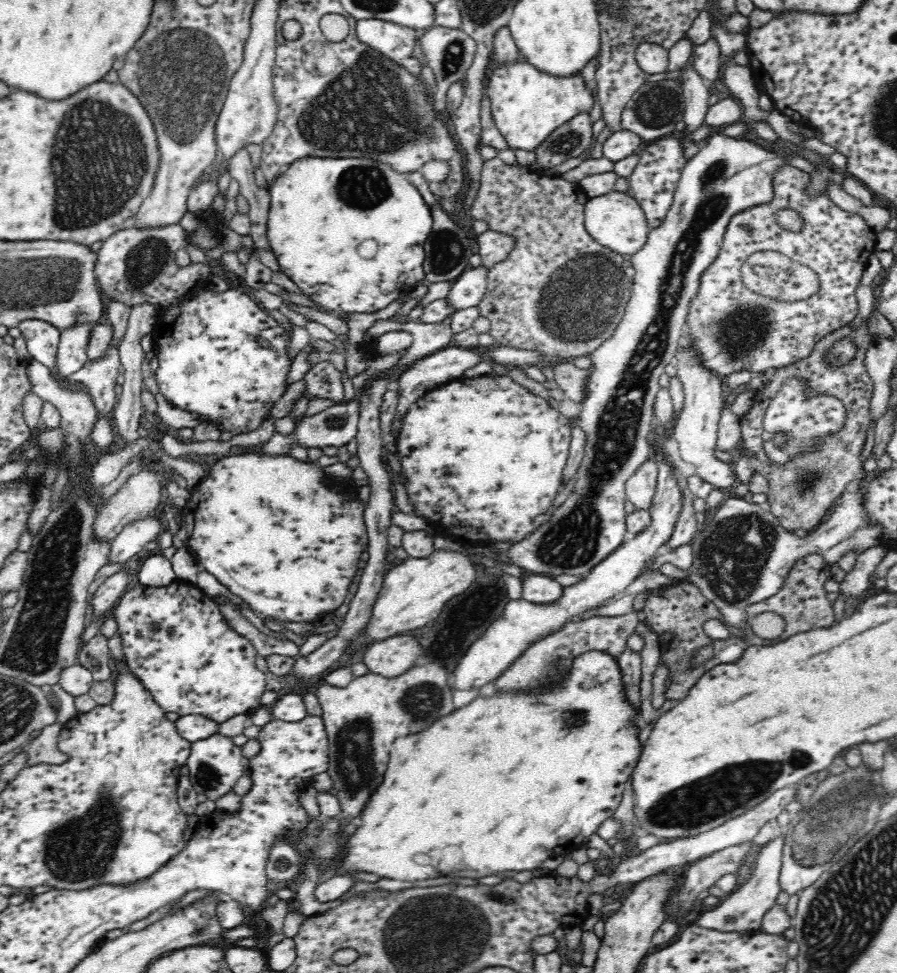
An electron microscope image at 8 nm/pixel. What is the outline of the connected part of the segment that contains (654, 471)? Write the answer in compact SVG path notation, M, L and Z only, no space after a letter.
M653 457L644 462L626 482L626 497L637 509L650 508L657 490L658 474L660 474L659 462Z

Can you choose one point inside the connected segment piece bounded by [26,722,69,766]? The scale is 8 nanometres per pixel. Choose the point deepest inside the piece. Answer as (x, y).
(43, 749)

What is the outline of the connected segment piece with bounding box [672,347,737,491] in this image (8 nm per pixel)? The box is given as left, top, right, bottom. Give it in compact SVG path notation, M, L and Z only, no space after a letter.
M690 347L679 349L674 364L677 366L677 377L683 384L685 394L682 412L677 418L673 431L673 438L677 440L678 449L683 463L690 464L703 482L714 489L727 489L734 484L737 475L732 464L725 464L716 457L717 434L723 406L722 394L726 391L725 380L708 369L702 367L694 359L694 351Z

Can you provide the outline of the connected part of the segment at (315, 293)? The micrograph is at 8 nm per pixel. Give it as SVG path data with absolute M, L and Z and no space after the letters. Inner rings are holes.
M306 157L290 163L288 170L267 189L271 196L268 238L278 264L303 294L324 306L328 313L382 310L424 280L425 242L432 230L433 218L430 207L406 174L365 158ZM348 202L372 202L372 206L356 206ZM366 240L376 242L372 258L366 258L364 250L360 252L360 246L366 244Z

